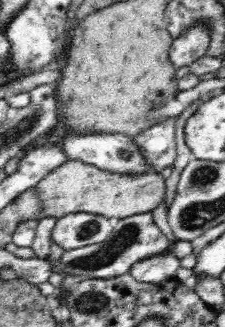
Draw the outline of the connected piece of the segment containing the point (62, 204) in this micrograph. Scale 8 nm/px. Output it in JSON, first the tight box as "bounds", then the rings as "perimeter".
{"bounds":[35,160,165,220],"perimeter":[[[81,160],[61,164],[35,185],[43,198],[43,217],[59,219],[68,213],[92,213],[112,220],[149,213],[163,199],[165,180],[160,173],[115,173]]]}

